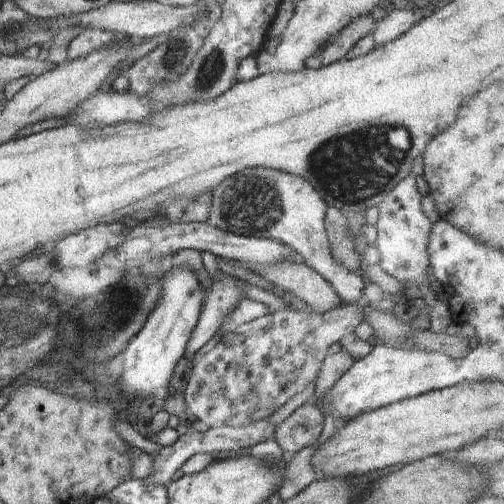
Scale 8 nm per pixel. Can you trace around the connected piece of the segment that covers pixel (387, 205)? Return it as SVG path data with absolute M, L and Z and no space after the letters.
M412 175L403 178L378 205L378 221L371 228L374 235L374 245L380 253L380 266L390 276L401 281L418 284L419 292L422 291L426 268L430 264L428 260L428 238L433 224L422 211L423 196L416 188L416 179Z

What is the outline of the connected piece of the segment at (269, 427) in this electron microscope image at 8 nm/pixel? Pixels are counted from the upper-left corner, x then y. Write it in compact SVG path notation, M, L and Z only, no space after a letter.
M268 419L258 420L250 426L242 426L242 428L228 428L228 427L210 427L206 432L197 432L196 430L189 428L188 432L184 435L180 435L178 440L173 440L171 445L165 446L158 450L156 456L152 455L154 464L152 464L152 472L150 476L145 478L148 484L162 484L166 485L172 481L172 476L176 474L176 470L194 454L211 452L236 452L237 450L244 450L244 448L251 448L255 444L266 441L272 438L274 434L274 424L270 424Z

